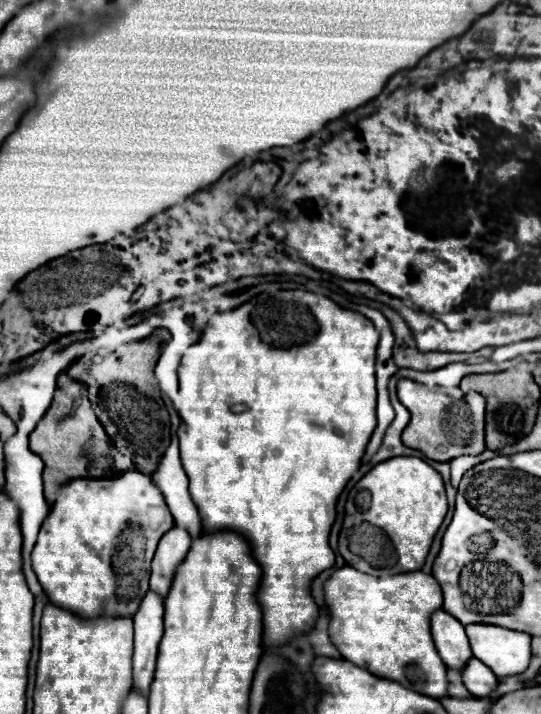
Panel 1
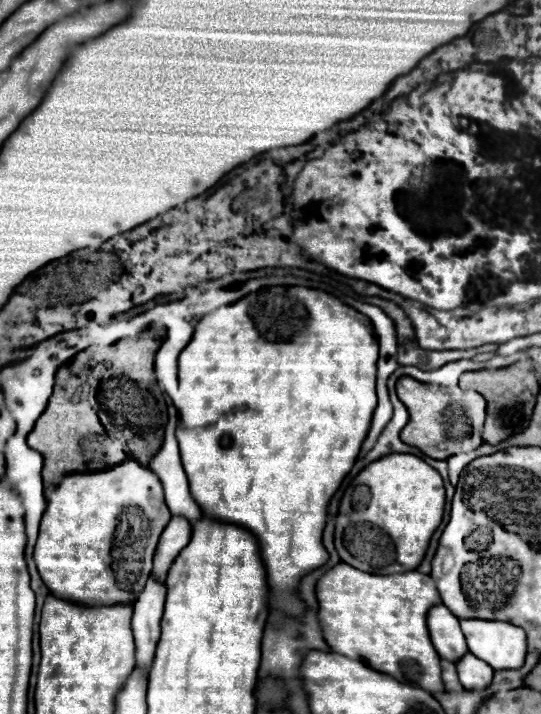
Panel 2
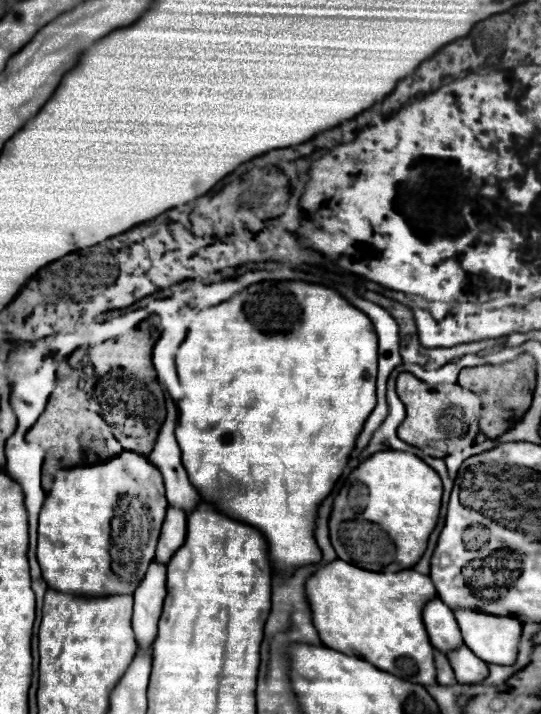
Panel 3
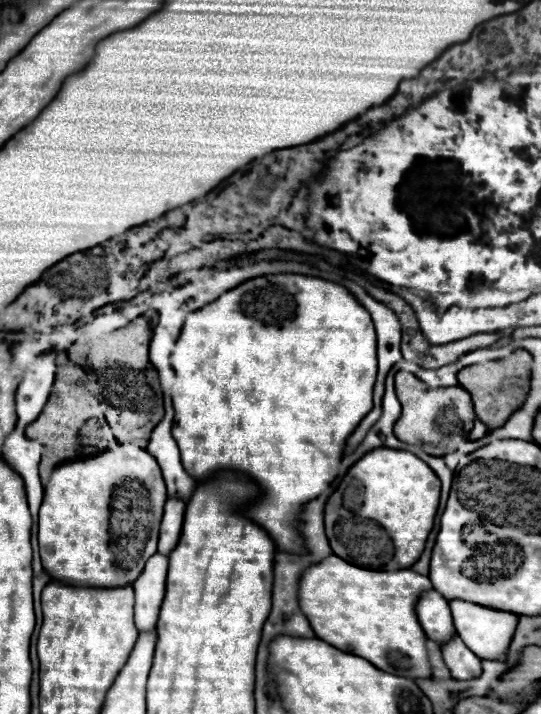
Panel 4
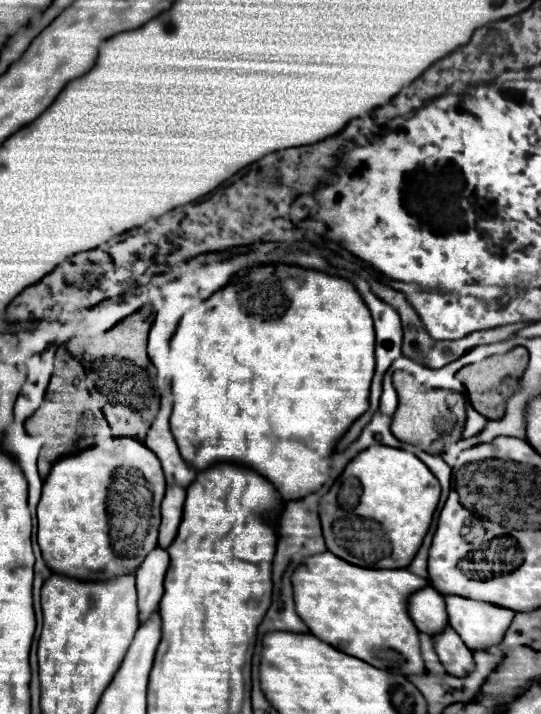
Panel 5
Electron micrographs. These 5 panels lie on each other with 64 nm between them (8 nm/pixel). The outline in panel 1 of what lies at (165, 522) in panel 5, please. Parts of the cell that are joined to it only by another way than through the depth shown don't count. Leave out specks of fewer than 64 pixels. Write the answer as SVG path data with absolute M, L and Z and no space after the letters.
M172 526L160 540L156 556L152 560L152 578L150 578L150 588L160 592L162 598L168 594L168 586L172 582L172 574L178 566L178 562L184 558L192 544L192 538L186 528L182 526Z

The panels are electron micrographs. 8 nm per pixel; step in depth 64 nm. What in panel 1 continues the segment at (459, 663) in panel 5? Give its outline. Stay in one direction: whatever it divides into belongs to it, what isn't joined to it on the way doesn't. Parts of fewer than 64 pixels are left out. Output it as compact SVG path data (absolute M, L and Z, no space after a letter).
M470 658L460 674L468 692L476 694L478 698L490 698L490 694L496 690L494 672L488 666L484 666L478 658Z

